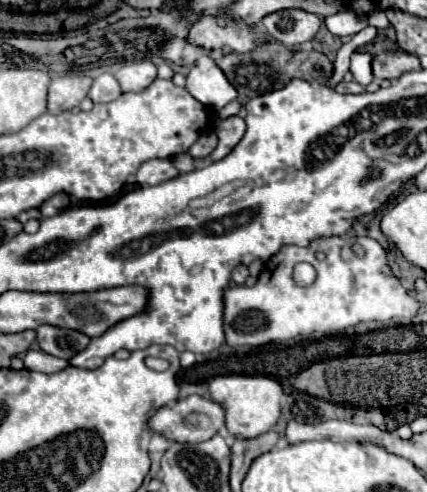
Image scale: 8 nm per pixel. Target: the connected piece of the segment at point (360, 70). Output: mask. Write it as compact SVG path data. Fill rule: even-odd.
M353 52L349 72L353 74L355 82L367 86L373 80L373 74L371 74L371 56L363 54L363 52Z

